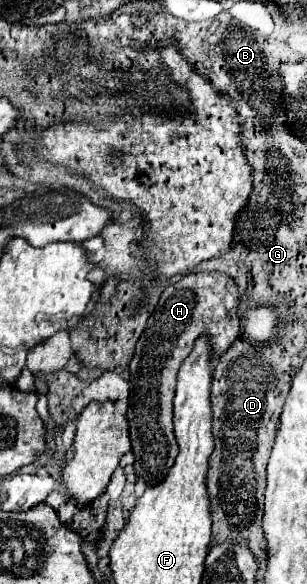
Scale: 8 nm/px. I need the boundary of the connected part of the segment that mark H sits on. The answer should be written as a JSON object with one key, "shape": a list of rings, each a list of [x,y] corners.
{"shape":[[[192,272],[166,286],[154,312],[150,314],[130,362],[132,388],[128,404],[132,452],[136,456],[134,468],[138,476],[148,480],[148,484],[160,482],[178,456],[178,444],[172,432],[172,400],[180,364],[192,352],[200,334],[212,336],[212,350],[216,350],[216,356],[222,356],[238,338],[238,306],[240,292],[228,274]]]}

